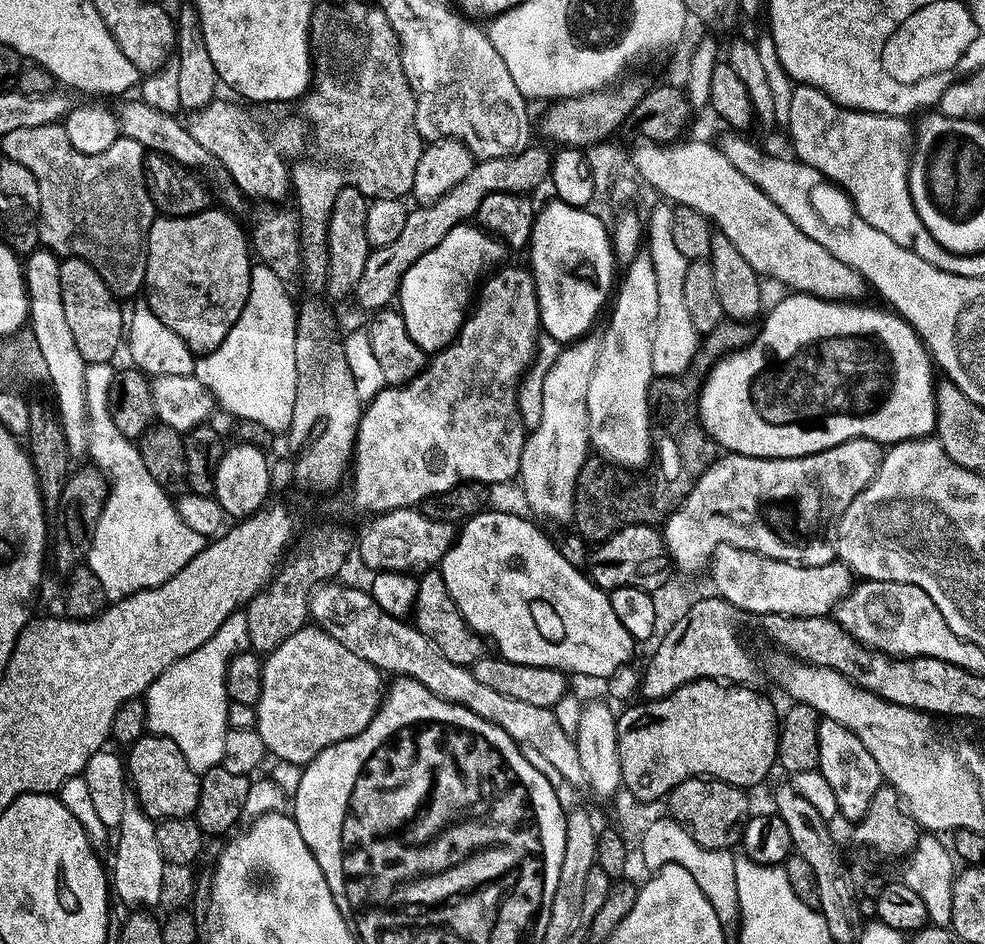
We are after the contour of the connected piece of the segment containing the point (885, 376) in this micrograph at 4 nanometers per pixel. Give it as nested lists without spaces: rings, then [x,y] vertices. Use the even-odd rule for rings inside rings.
[[[792,294],[789,295],[789,300],[784,300],[772,313],[768,316],[768,321],[764,324],[764,329],[759,329],[756,341],[753,344],[749,344],[747,348],[743,350],[733,351],[731,354],[725,355],[724,359],[712,369],[711,372],[707,373],[704,386],[702,385],[702,391],[700,393],[700,420],[704,424],[705,430],[712,435],[713,440],[716,441],[717,445],[725,453],[735,454],[737,456],[753,456],[759,460],[793,460],[794,458],[802,458],[803,456],[813,456],[819,452],[829,452],[831,448],[837,448],[842,446],[846,442],[851,440],[869,440],[875,444],[881,446],[895,446],[898,444],[905,444],[908,440],[923,440],[931,437],[936,430],[936,389],[938,387],[938,379],[932,373],[934,371],[934,361],[930,355],[924,341],[921,340],[919,334],[912,325],[908,324],[903,317],[896,314],[892,310],[885,310],[883,312],[880,308],[863,308],[865,305],[860,302],[837,302],[835,300],[819,300],[817,296],[805,296],[803,294]]]

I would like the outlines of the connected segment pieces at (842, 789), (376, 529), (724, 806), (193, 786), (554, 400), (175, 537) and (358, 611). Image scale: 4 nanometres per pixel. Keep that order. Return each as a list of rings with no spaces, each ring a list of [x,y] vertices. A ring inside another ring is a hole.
[[[821,719],[820,722],[820,762],[818,771],[826,778],[826,782],[830,782],[830,790],[834,790],[834,798],[838,798],[840,816],[843,819],[852,820],[851,822],[859,822],[863,819],[871,803],[874,802],[875,795],[886,784],[873,755],[862,744],[862,738],[858,738],[853,732],[846,730],[846,726],[838,726],[838,722],[833,720]]]
[[[403,508],[397,512],[386,512],[376,520],[361,536],[358,536],[358,556],[369,568],[369,573],[406,572],[423,574],[444,563],[444,556],[458,539],[456,524],[444,524],[431,520],[423,511]]]
[[[696,777],[679,784],[668,796],[670,802],[669,815],[676,823],[680,823],[704,849],[725,851],[730,845],[730,834],[747,819],[749,815],[749,796],[743,789],[720,780]]]
[[[145,736],[127,749],[126,776],[140,809],[157,822],[195,817],[200,801],[201,773],[190,770],[186,754],[165,736]]]
[[[589,335],[563,349],[544,380],[544,409],[541,424],[525,439],[519,481],[522,482],[524,496],[529,508],[538,516],[546,516],[556,522],[571,521],[575,515],[577,480],[581,470],[590,458],[589,407],[586,406],[591,379],[594,378],[598,356],[601,353],[602,338]]]
[[[112,364],[87,365],[86,370],[86,410],[88,411],[88,432],[89,432],[89,452],[88,456],[95,462],[98,468],[110,481],[111,496],[108,497],[108,504],[105,506],[101,520],[95,527],[92,538],[92,548],[86,559],[87,567],[98,574],[102,586],[106,586],[106,594],[109,601],[115,602],[124,599],[125,596],[133,596],[139,592],[144,592],[148,588],[157,588],[170,578],[174,578],[183,568],[206,547],[206,538],[202,534],[194,534],[186,522],[182,522],[180,511],[176,509],[173,497],[158,482],[154,482],[150,470],[140,461],[139,447],[126,438],[114,426],[114,418],[110,414],[110,386],[114,382],[117,369]]]
[[[329,582],[313,594],[310,616],[323,631],[346,646],[346,650],[358,654],[358,658],[370,662],[381,673],[389,677],[392,675],[392,678],[417,680],[438,698],[462,706],[478,714],[478,718],[498,726],[506,734],[510,734],[512,741],[519,744],[521,749],[536,748],[535,755],[550,762],[561,781],[569,780],[572,784],[581,785],[585,783],[575,739],[566,736],[553,709],[530,706],[527,702],[518,702],[518,698],[506,698],[506,694],[497,694],[487,686],[482,686],[482,682],[478,682],[478,678],[474,678],[469,669],[452,664],[450,658],[442,655],[434,642],[420,633],[419,628],[401,617],[386,614],[386,610],[382,610],[382,606],[378,606],[378,602],[372,597],[371,591],[343,588],[340,582]]]

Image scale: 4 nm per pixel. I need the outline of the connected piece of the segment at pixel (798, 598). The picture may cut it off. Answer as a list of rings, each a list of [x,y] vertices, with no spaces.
[[[722,544],[713,554],[710,563],[712,584],[717,588],[719,599],[728,601],[733,609],[741,608],[752,616],[823,616],[835,613],[837,604],[852,591],[854,574],[842,563],[833,562],[817,568],[802,568],[798,564],[787,564],[781,560],[772,560],[768,556],[759,556],[757,552],[744,552],[742,549],[732,548]]]

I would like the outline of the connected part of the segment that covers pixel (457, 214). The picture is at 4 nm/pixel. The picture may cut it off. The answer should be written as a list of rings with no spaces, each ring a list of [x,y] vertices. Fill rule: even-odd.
[[[533,146],[527,148],[522,154],[511,156],[508,160],[482,160],[473,167],[472,172],[450,194],[446,194],[438,202],[425,204],[409,211],[406,218],[406,228],[399,239],[385,248],[375,249],[366,262],[365,273],[362,274],[361,281],[358,282],[354,291],[354,300],[361,304],[368,311],[368,314],[383,312],[389,307],[388,304],[397,299],[400,287],[403,284],[404,275],[430,250],[438,250],[442,246],[442,241],[446,239],[446,234],[455,228],[463,228],[469,222],[475,221],[478,210],[490,194],[521,194],[535,193],[535,188],[540,188],[543,184],[549,183],[552,175],[553,153],[547,152],[544,148]]]

